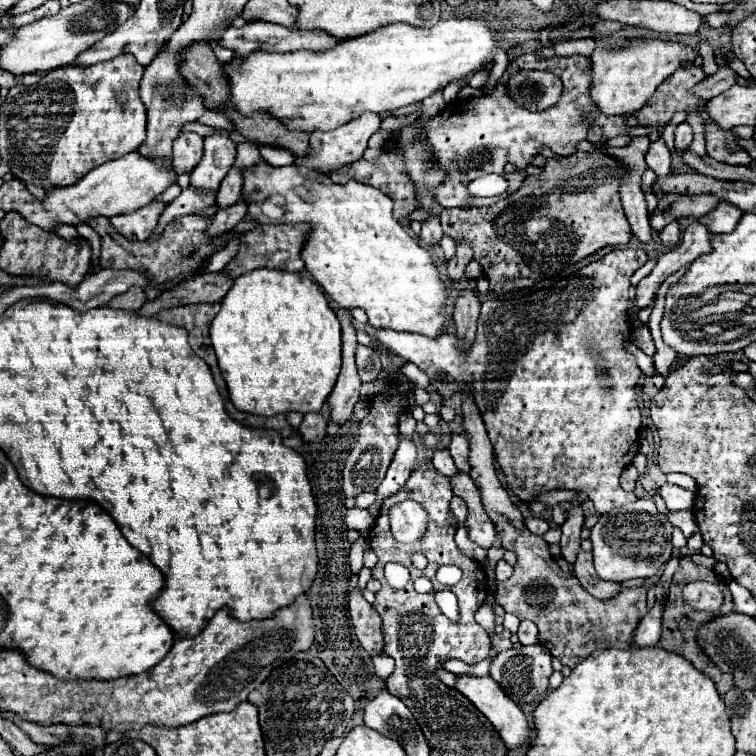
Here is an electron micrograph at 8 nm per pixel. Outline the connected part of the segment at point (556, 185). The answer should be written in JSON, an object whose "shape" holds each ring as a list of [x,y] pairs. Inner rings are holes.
{"shape":[[[574,152],[572,156],[548,158],[536,176],[526,176],[522,186],[498,200],[488,208],[444,208],[440,214],[444,234],[458,240],[470,240],[474,248],[474,260],[482,264],[484,276],[490,282],[490,292],[510,292],[532,286],[544,276],[552,276],[554,270],[562,270],[604,246],[624,246],[632,238],[630,224],[626,220],[620,202],[620,182],[628,174],[628,166],[604,152]]]}

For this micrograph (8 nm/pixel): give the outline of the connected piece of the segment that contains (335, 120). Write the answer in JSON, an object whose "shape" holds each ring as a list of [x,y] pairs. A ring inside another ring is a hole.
{"shape":[[[448,18],[440,20],[432,28],[398,22],[376,28],[364,36],[350,38],[346,44],[338,44],[338,48],[332,48],[330,52],[254,52],[242,58],[240,70],[228,66],[226,74],[232,76],[232,102],[242,114],[266,110],[294,130],[332,130],[352,118],[358,118],[362,112],[382,114],[396,110],[412,102],[422,102],[454,80],[468,80],[472,74],[484,70],[486,62],[492,60],[490,56],[500,48],[498,34],[500,32],[488,28],[488,24],[480,18]]]}

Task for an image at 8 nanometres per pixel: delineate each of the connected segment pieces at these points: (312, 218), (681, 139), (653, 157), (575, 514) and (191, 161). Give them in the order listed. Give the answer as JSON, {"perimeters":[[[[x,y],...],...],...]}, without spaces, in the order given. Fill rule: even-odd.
{"perimeters":[[[[260,162],[254,172],[246,172],[242,194],[250,204],[248,216],[258,218],[262,224],[268,222],[268,216],[264,216],[262,212],[262,202],[272,194],[282,194],[286,198],[286,212],[276,222],[314,224],[314,236],[310,236],[310,240],[306,242],[306,248],[302,250],[302,260],[306,262],[306,270],[314,276],[318,286],[332,300],[336,300],[338,306],[344,306],[348,310],[362,308],[368,314],[368,322],[374,328],[418,332],[430,338],[438,338],[442,334],[446,322],[448,288],[440,276],[440,268],[434,264],[430,252],[418,246],[418,242],[412,236],[408,236],[408,232],[394,220],[392,200],[386,194],[382,194],[378,188],[354,180],[346,184],[332,184],[328,176],[310,172],[308,168],[302,166],[272,168],[266,162]]],[[[682,122],[676,126],[676,150],[688,150],[688,146],[692,144],[692,128],[688,122]]],[[[662,138],[650,144],[644,158],[646,158],[648,168],[652,168],[658,178],[664,178],[664,176],[670,174],[670,150],[666,148]]],[[[570,506],[568,508],[568,520],[562,524],[562,540],[560,540],[560,548],[562,548],[562,556],[572,564],[574,556],[580,550],[580,530],[584,524],[584,514],[580,506]]],[[[182,132],[172,144],[172,160],[178,174],[192,172],[192,168],[202,158],[202,136],[196,132]]]]}

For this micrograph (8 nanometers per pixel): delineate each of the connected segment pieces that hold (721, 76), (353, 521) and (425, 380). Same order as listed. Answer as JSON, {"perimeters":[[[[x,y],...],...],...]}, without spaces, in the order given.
{"perimeters":[[[[722,66],[722,68],[718,68],[716,74],[708,76],[702,84],[698,84],[698,88],[694,88],[694,94],[702,96],[704,100],[710,100],[710,98],[726,92],[736,80],[738,80],[738,74],[730,66]]],[[[354,506],[354,508],[350,508],[346,512],[346,526],[358,530],[360,534],[368,534],[370,528],[372,528],[372,524],[374,524],[374,520],[370,518],[368,510],[364,510],[364,508],[356,508]]],[[[401,362],[400,368],[402,369],[402,373],[411,380],[417,388],[426,389],[430,380],[428,376],[422,372],[415,364],[410,362]]]]}

